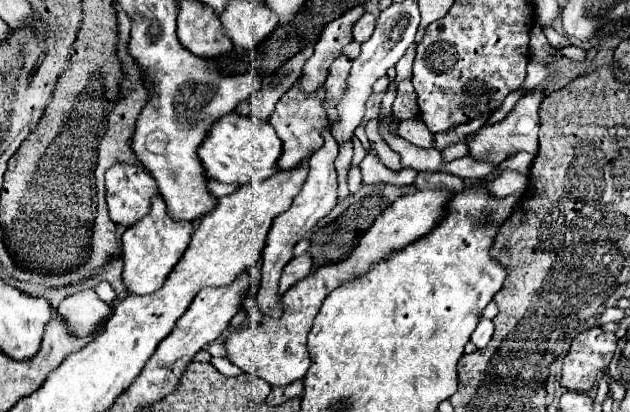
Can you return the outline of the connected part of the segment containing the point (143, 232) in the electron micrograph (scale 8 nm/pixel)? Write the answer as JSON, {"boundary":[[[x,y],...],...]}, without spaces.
{"boundary":[[[161,194],[153,196],[151,210],[137,224],[125,230],[123,234],[123,282],[131,294],[151,294],[165,282],[167,274],[175,268],[179,258],[185,254],[191,242],[193,226],[187,220],[173,220],[167,214],[165,200]]]}

